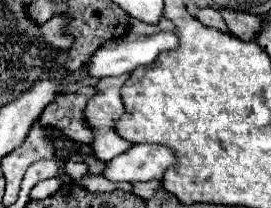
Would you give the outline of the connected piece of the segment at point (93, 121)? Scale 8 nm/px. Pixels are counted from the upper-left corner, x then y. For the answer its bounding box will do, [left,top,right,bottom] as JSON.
[85,75,131,161]

